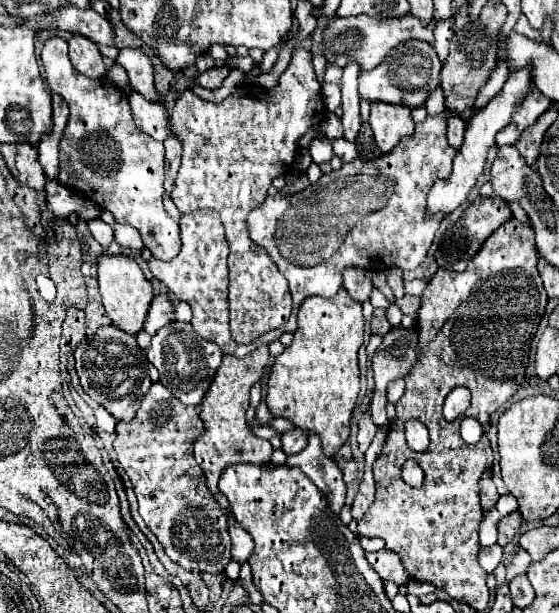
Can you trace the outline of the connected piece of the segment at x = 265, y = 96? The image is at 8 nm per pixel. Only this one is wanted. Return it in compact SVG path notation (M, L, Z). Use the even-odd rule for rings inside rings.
M293 50L289 68L271 90L261 86L241 86L223 102L205 102L193 92L185 92L171 110L149 102L133 91L129 103L137 128L163 142L175 134L181 140L181 168L171 200L181 214L197 208L217 210L227 232L229 254L229 312L231 334L237 344L249 344L261 334L283 326L291 314L291 294L285 276L263 248L257 248L245 228L247 214L261 206L271 182L285 176L297 154L297 140L323 122L325 104L321 84L315 78L311 52ZM187 122L193 122L187 128Z

